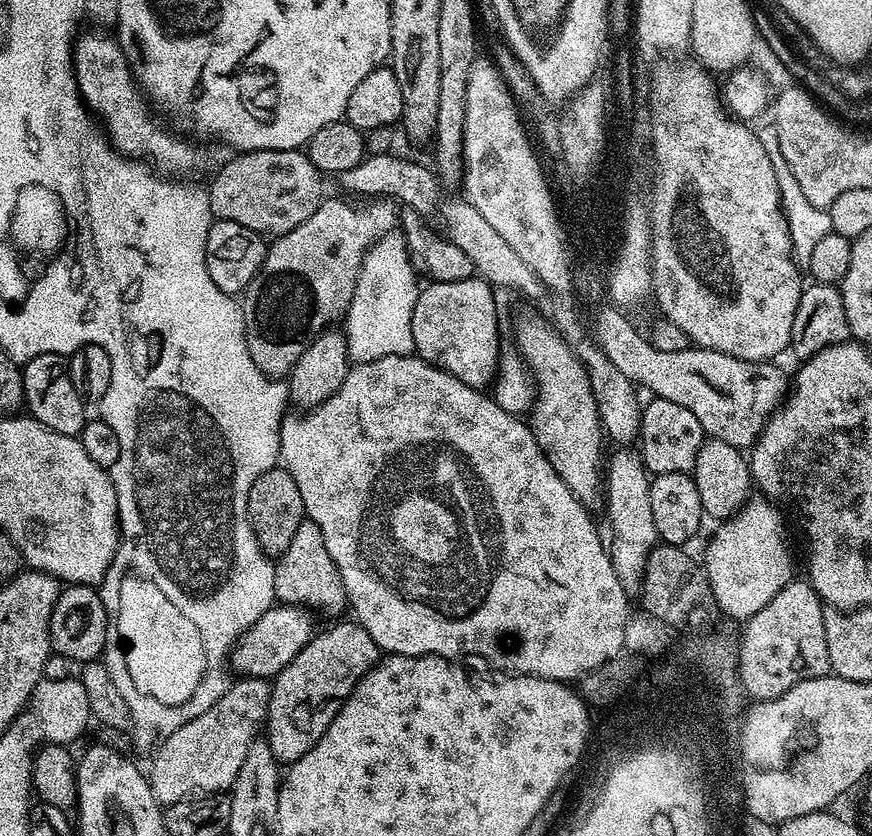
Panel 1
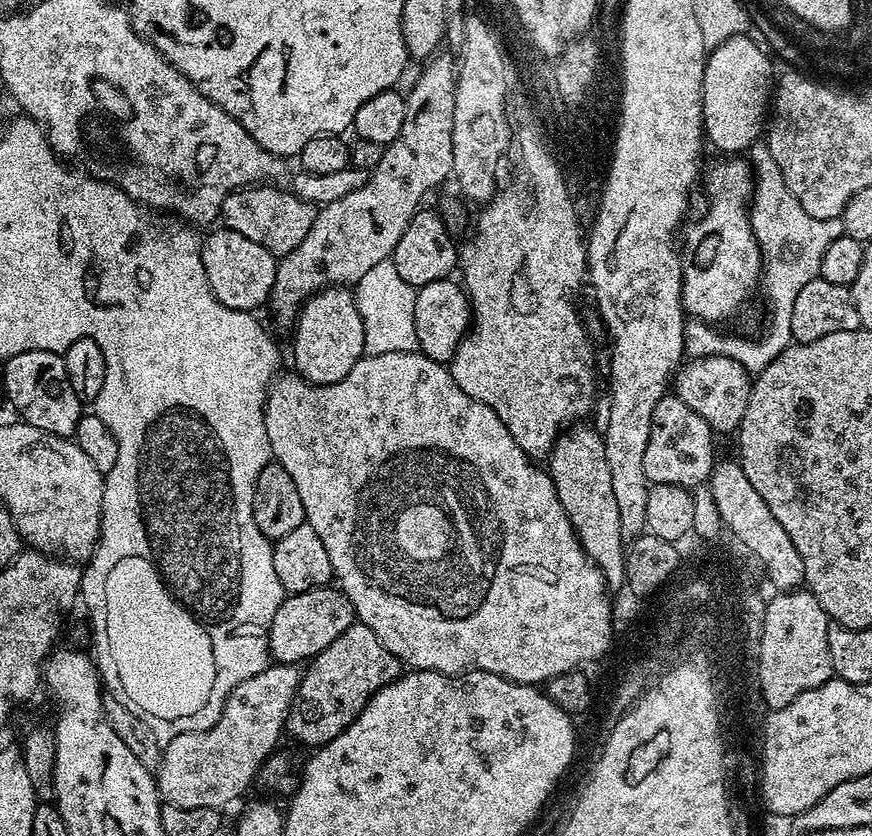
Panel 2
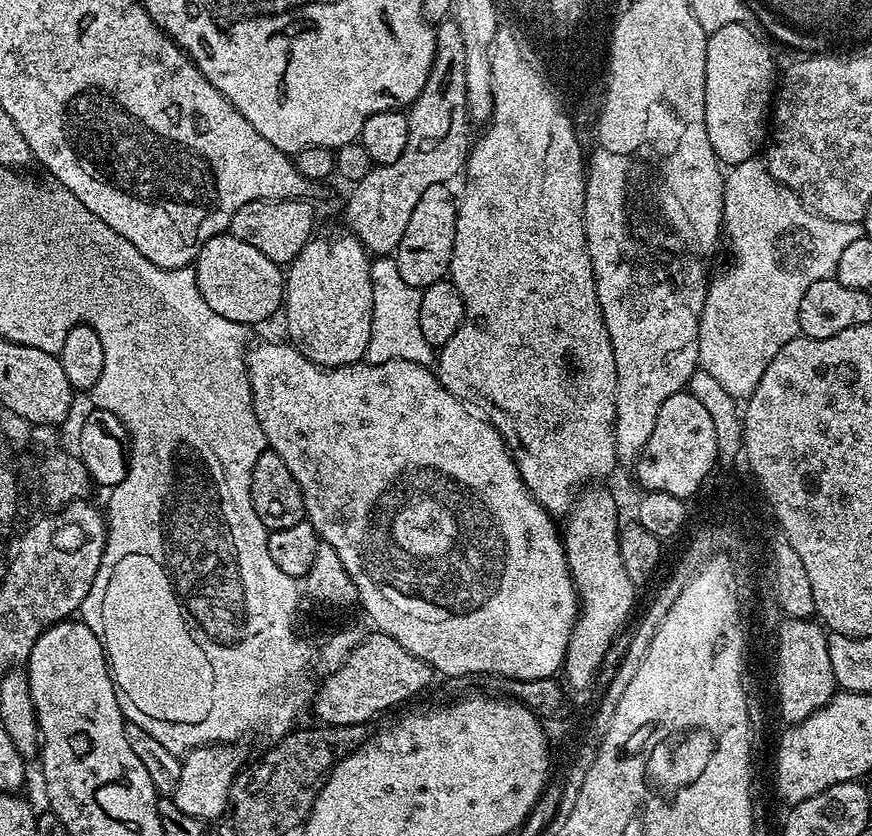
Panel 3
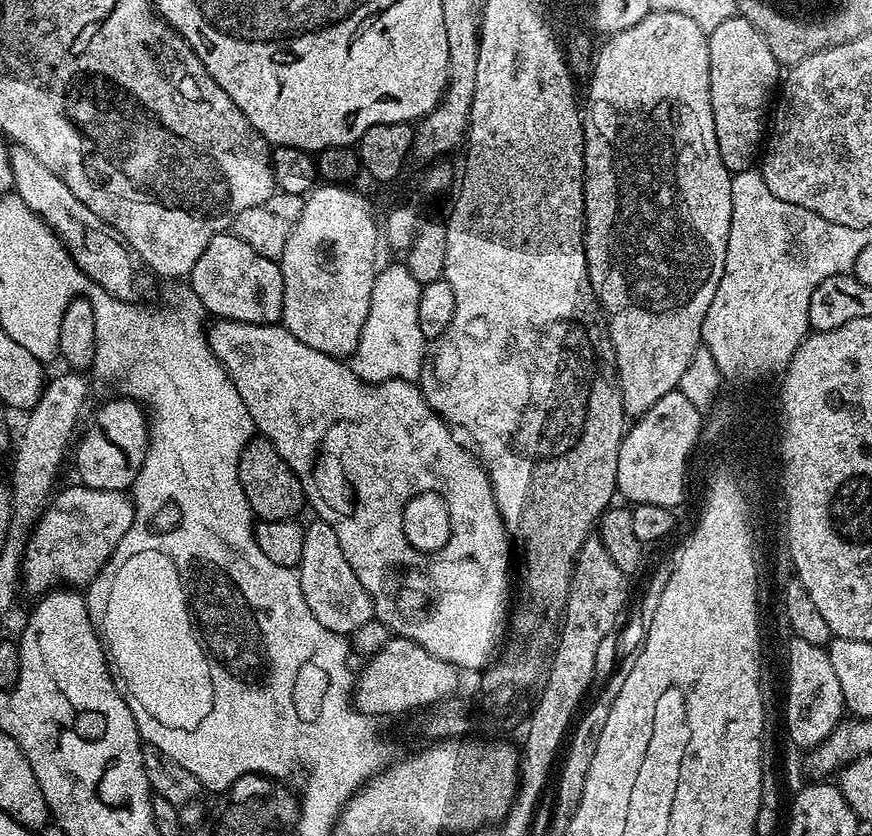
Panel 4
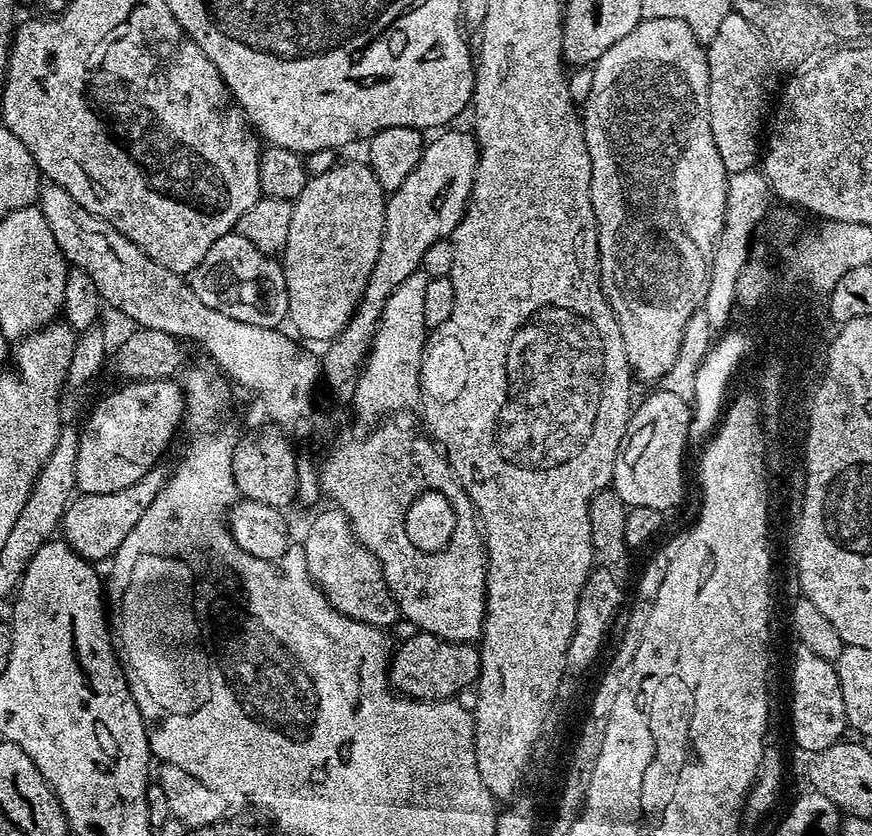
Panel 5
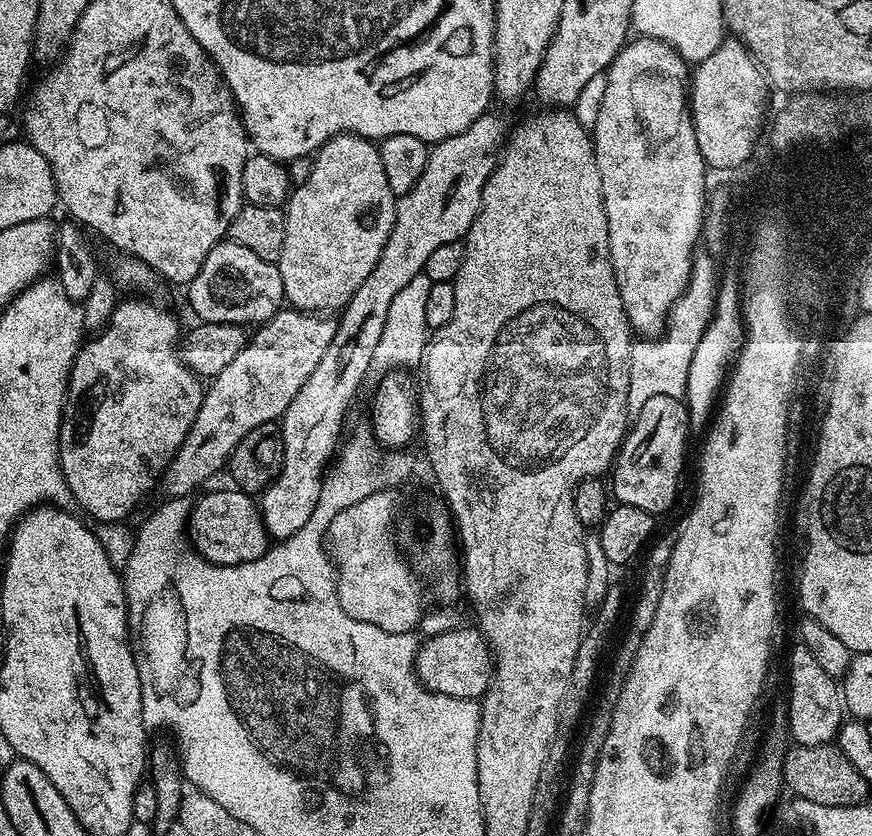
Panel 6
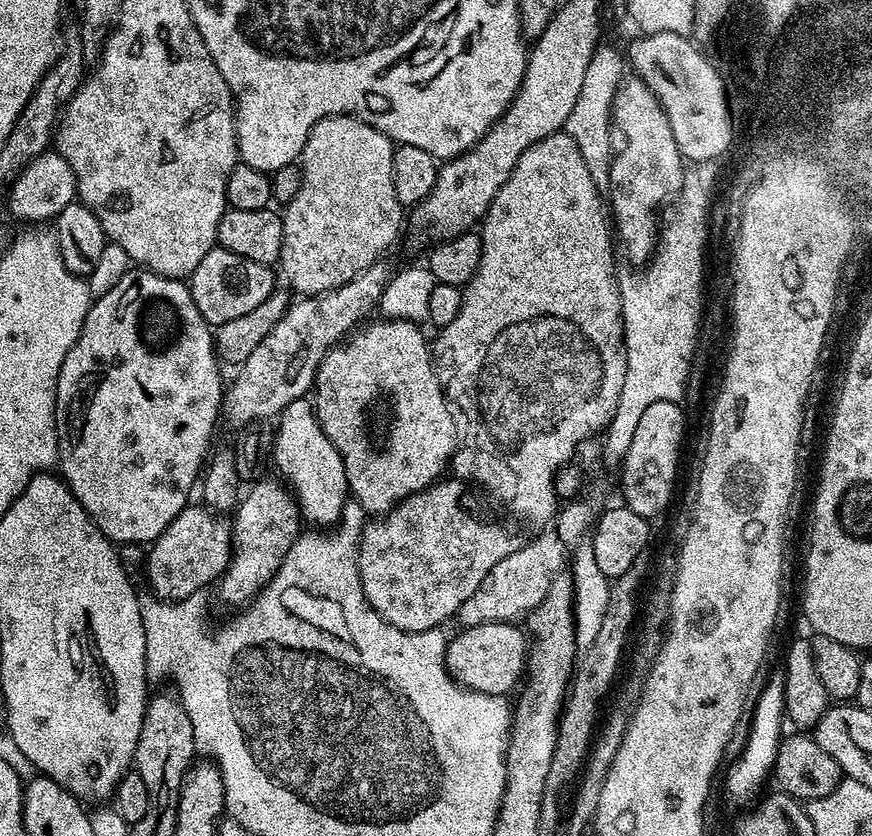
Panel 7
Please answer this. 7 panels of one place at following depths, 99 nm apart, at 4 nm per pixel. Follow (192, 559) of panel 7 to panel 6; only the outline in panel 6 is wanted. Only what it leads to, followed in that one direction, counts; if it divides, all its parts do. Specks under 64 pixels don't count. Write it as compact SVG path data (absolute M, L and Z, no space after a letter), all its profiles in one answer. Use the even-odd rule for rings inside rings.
M232 486L225 492L207 492L199 497L197 504L191 505L186 521L186 536L191 547L212 564L222 566L261 560L268 553L270 537L260 516L259 503Z

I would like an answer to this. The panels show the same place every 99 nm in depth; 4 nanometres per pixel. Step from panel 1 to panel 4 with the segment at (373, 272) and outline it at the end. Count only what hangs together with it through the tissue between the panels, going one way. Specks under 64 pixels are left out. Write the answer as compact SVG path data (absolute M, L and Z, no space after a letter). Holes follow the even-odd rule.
M407 263L388 264L379 269L370 294L370 314L362 326L362 338L353 350L350 363L354 374L368 384L387 380L415 381L424 369L426 341L422 326L418 326L418 302L421 284L410 274Z

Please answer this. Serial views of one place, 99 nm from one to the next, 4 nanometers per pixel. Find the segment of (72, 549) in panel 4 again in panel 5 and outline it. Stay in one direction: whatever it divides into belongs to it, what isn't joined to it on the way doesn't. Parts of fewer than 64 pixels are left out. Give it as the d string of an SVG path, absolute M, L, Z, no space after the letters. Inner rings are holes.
M161 462L154 465L149 472L142 474L134 486L126 486L126 490L114 490L114 494L80 494L69 503L62 521L62 539L78 553L83 560L97 562L115 557L122 546L126 534L138 526L138 518L146 514L150 502L164 488L170 475L169 465ZM64 532L64 533L63 533Z

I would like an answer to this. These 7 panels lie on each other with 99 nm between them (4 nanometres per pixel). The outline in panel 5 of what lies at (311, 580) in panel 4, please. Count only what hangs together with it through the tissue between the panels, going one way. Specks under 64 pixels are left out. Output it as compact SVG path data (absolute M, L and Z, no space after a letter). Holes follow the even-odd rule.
M334 506L328 508L311 520L302 541L307 572L313 584L344 617L381 630L391 627L398 619L398 612L385 584L380 564L357 542L344 512Z

